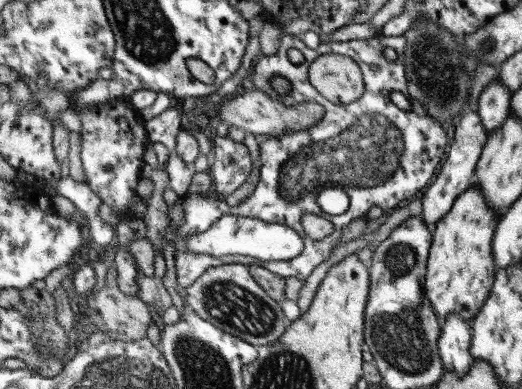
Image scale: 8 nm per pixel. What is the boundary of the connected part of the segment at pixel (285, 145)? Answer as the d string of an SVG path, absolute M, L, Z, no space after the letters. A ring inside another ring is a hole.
M283 35L280 38L277 52L273 55L263 55L257 63L254 64L250 72L252 73L250 83L253 84L255 90L260 90L265 94L271 95L270 80L279 75L285 77L291 84L292 90L280 98L279 101L285 107L293 107L299 103L313 102L323 107L323 116L314 122L309 128L298 131L285 131L280 135L273 136L260 136L257 138L259 160L258 166L258 183L255 185L253 192L237 206L228 208L223 198L211 198L203 193L190 194L186 193L179 197L181 199L181 208L185 216L185 223L179 227L179 231L173 234L174 245L174 266L176 270L176 282L179 286L186 288L196 278L199 278L205 270L215 265L239 263L241 265L257 265L266 268L269 272L278 274L283 278L293 276L303 282L309 273L319 266L321 262L329 258L332 248L338 244L341 238L341 230L355 218L365 216L365 212L371 206L379 206L381 210L389 210L389 208L396 208L401 200L413 198L417 192L422 188L427 187L429 178L435 172L435 166L438 166L441 156L443 156L443 147L447 142L446 124L441 124L436 118L427 116L427 112L421 108L421 105L416 104L413 100L409 100L409 111L401 111L391 103L389 100L389 92L397 91L408 97L408 90L406 87L407 81L404 73L404 58L403 53L405 50L406 40L403 35L401 36L375 36L361 40L348 40L348 41L321 41L316 49L309 49L302 41L301 38L294 37L293 35ZM386 46L391 47L397 59L395 63L385 61L382 50ZM289 48L296 48L304 56L303 62L297 65L291 63L286 55L286 50ZM335 53L348 56L354 60L360 68L362 74L363 92L361 96L349 102L347 105L333 105L323 98L312 86L306 76L308 71L308 64L320 54ZM322 188L340 188L348 196L347 210L338 215L331 215L323 212L317 204L315 204L314 196L318 190ZM225 214L245 216L249 218L259 219L263 222L273 222L292 228L302 238L302 252L297 256L284 261L262 261L251 256L241 256L241 254L226 254L223 256L210 257L209 255L195 254L189 252L184 248L184 238L189 235L196 235L205 232L213 222ZM303 214L315 214L321 216L325 220L329 220L335 228L333 232L322 238L321 240L313 240L303 232L301 226L301 216Z

